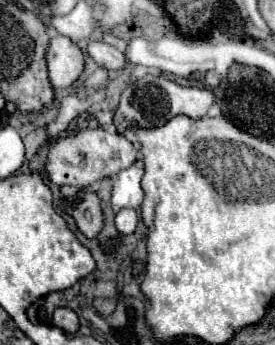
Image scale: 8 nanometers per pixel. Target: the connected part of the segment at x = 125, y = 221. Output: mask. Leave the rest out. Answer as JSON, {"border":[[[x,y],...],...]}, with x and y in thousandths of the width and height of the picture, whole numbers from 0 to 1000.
{"border":[[[444,606],[422,617],[422,658],[436,675],[465,681],[465,675],[487,675],[502,652],[502,617],[487,617],[487,606]]]}

